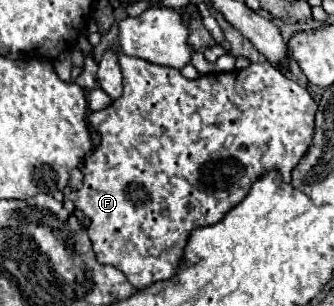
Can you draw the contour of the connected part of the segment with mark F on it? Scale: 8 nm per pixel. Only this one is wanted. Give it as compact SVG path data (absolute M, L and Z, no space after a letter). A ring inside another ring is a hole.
M120 54L120 68L124 74L124 90L122 96L112 100L110 106L106 106L104 110L98 112L90 112L88 114L88 122L92 124L92 128L96 132L100 132L102 142L100 146L86 158L82 174L84 174L84 184L78 190L78 198L74 202L74 206L78 210L82 210L88 218L90 218L90 226L86 228L92 246L94 246L94 254L98 258L100 264L110 264L114 268L118 268L128 282L134 288L144 288L152 282L158 280L168 280L174 276L180 260L182 260L182 250L186 246L186 240L190 236L190 232L194 228L200 226L210 226L216 224L218 220L222 220L222 216L234 208L250 190L250 186L254 184L254 180L258 180L262 174L270 172L270 170L278 170L284 178L284 182L290 182L290 172L294 170L294 166L298 164L298 160L302 158L302 154L308 150L312 136L314 136L314 114L316 114L316 102L314 98L308 94L306 88L298 86L294 80L290 80L288 76L284 76L278 68L274 68L270 62L256 62L250 64L244 70L234 70L234 72L222 72L222 74L206 74L200 76L196 80L188 80L180 74L180 70L176 68L166 68L166 66L158 66L152 62L146 62L142 58L132 58L126 54ZM232 134L236 136L234 144L230 146L230 150L222 148L224 138Z

